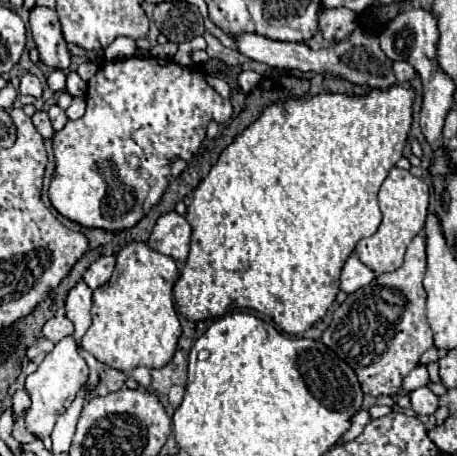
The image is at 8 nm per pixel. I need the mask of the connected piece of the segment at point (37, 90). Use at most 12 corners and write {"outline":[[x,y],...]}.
{"outline":[[27,72],[21,78],[19,92],[41,96],[39,78]]}

